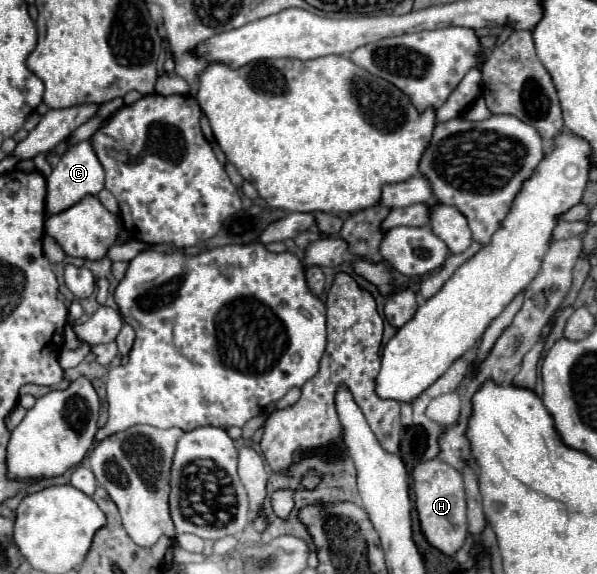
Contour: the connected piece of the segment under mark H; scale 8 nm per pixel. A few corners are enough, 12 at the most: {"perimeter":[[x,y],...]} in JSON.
{"perimeter":[[413,467],[421,533],[449,557],[467,537],[461,473]]}

